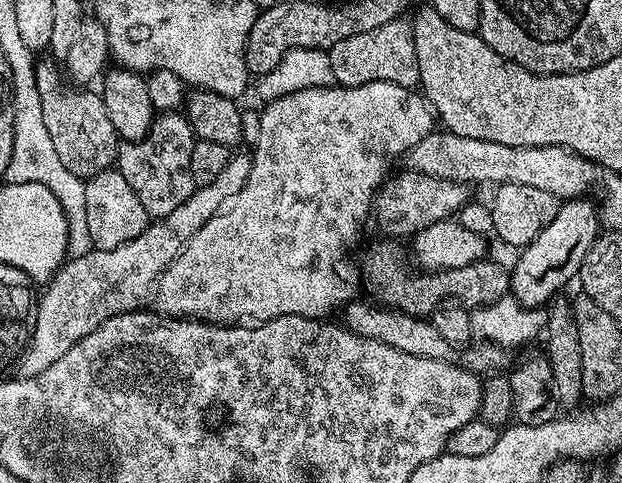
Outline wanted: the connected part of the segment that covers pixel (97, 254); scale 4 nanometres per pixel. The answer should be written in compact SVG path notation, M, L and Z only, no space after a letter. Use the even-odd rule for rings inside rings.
M229 154L226 169L210 181L210 185L197 187L194 194L186 197L178 209L166 213L166 217L152 219L148 228L134 241L118 245L118 249L95 249L71 256L64 266L52 276L43 288L44 296L40 304L35 304L34 319L30 327L30 338L24 348L24 354L18 360L18 371L23 377L34 377L50 369L54 361L60 360L65 353L70 353L82 337L94 333L110 317L121 315L124 311L135 311L141 306L144 298L149 298L154 284L160 274L172 264L182 252L185 245L214 217L225 205L231 204L235 195L242 193L246 177L252 172L251 154Z

